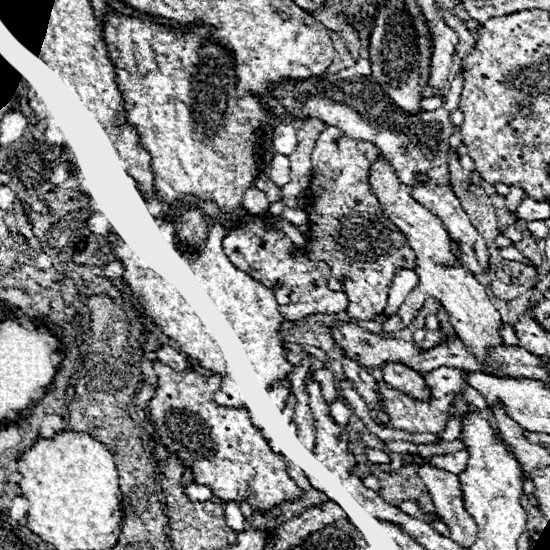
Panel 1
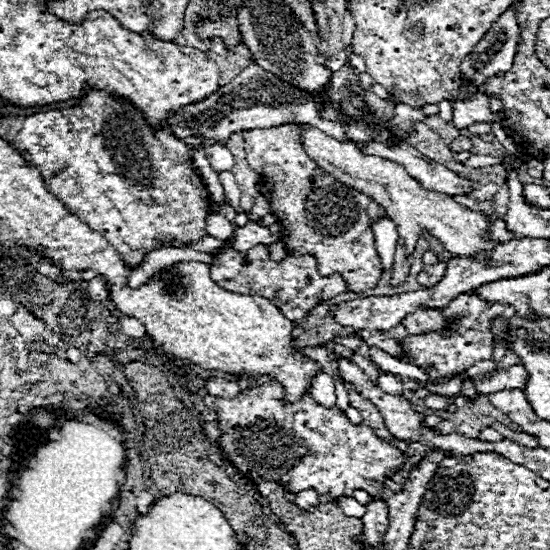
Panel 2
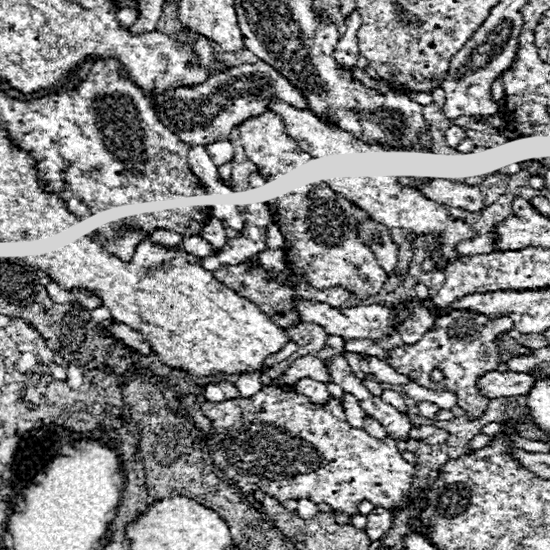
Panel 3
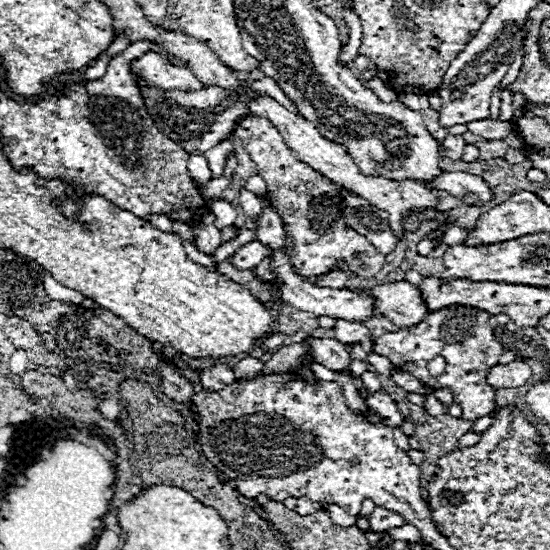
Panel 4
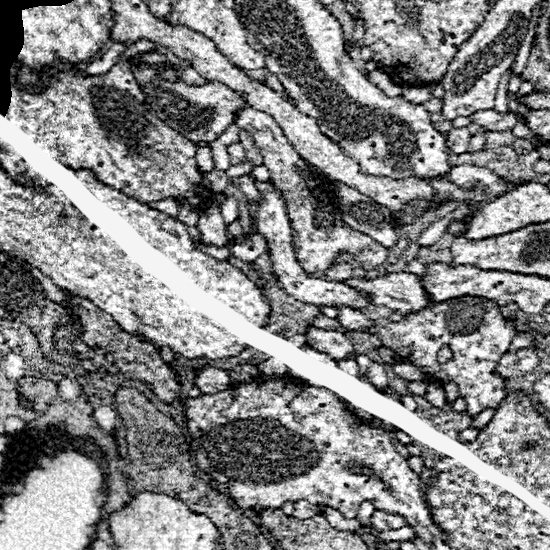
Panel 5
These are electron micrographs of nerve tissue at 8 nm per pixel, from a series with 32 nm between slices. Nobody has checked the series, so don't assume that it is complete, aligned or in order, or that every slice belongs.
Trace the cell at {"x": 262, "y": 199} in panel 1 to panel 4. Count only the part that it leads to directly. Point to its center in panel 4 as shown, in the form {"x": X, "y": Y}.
{"x": 208, "y": 239}

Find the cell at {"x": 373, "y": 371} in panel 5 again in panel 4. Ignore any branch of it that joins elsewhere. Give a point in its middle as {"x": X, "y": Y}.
{"x": 372, "y": 383}

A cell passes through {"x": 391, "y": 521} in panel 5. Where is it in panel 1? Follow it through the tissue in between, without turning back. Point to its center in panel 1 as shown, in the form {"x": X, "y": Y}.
{"x": 249, "y": 546}

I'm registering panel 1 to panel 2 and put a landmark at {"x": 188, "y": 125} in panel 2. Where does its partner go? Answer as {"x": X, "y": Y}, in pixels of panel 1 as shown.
{"x": 275, "y": 93}

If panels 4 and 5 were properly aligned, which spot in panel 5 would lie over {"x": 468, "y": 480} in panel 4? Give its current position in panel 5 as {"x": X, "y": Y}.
{"x": 465, "y": 484}

